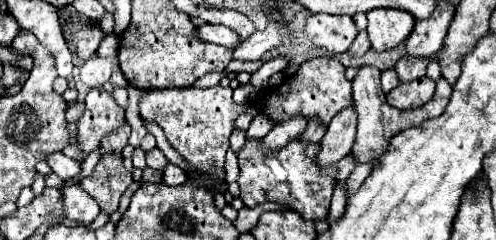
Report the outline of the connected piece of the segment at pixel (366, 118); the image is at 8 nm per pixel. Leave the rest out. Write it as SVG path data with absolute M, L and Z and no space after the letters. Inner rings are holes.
M361 66L359 74L353 80L353 108L355 108L357 120L359 120L355 144L353 144L353 150L351 150L355 162L357 164L369 164L373 168L379 162L379 156L387 150L387 146L389 146L389 142L395 134L399 134L401 130L419 126L425 120L441 116L445 112L445 106L447 106L449 98L451 98L451 90L453 88L447 84L447 80L441 78L441 80L437 80L437 90L427 104L423 104L419 108L413 108L413 110L397 110L397 108L389 106L387 100L385 100L385 94L381 90L381 72L377 68Z

